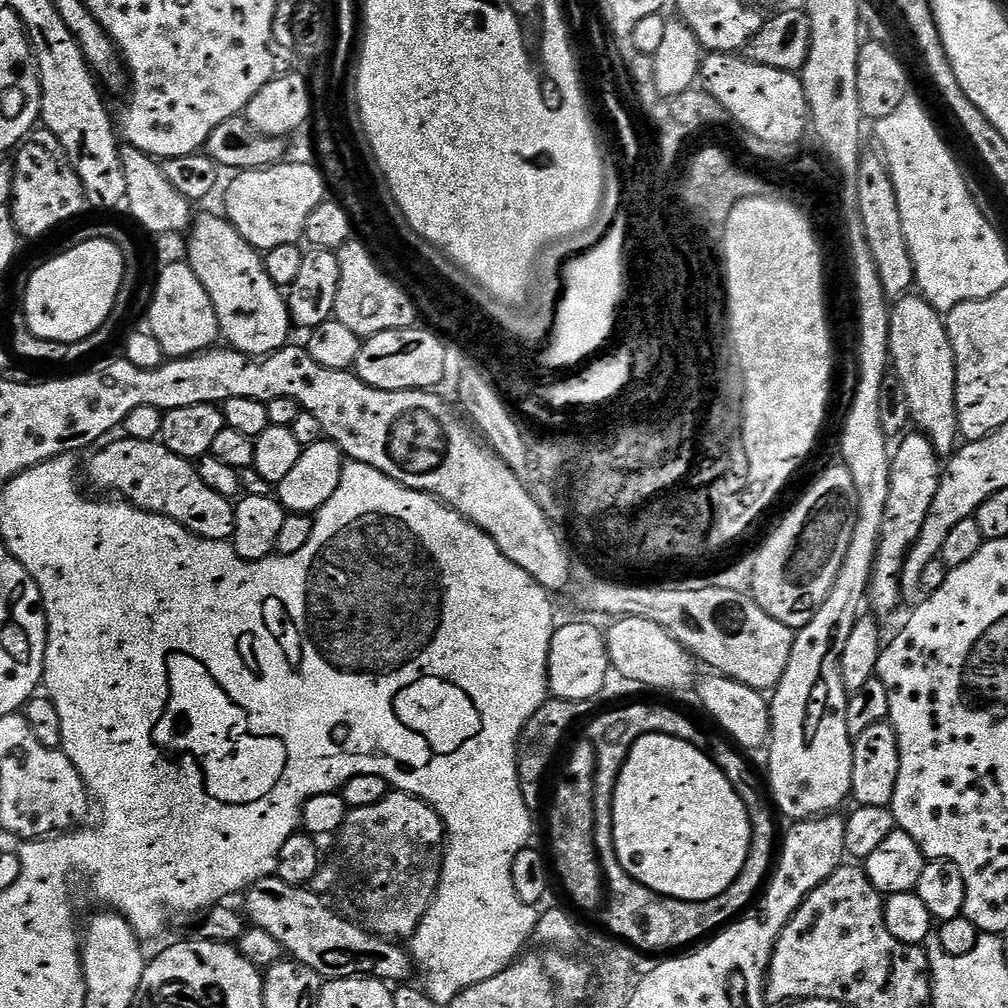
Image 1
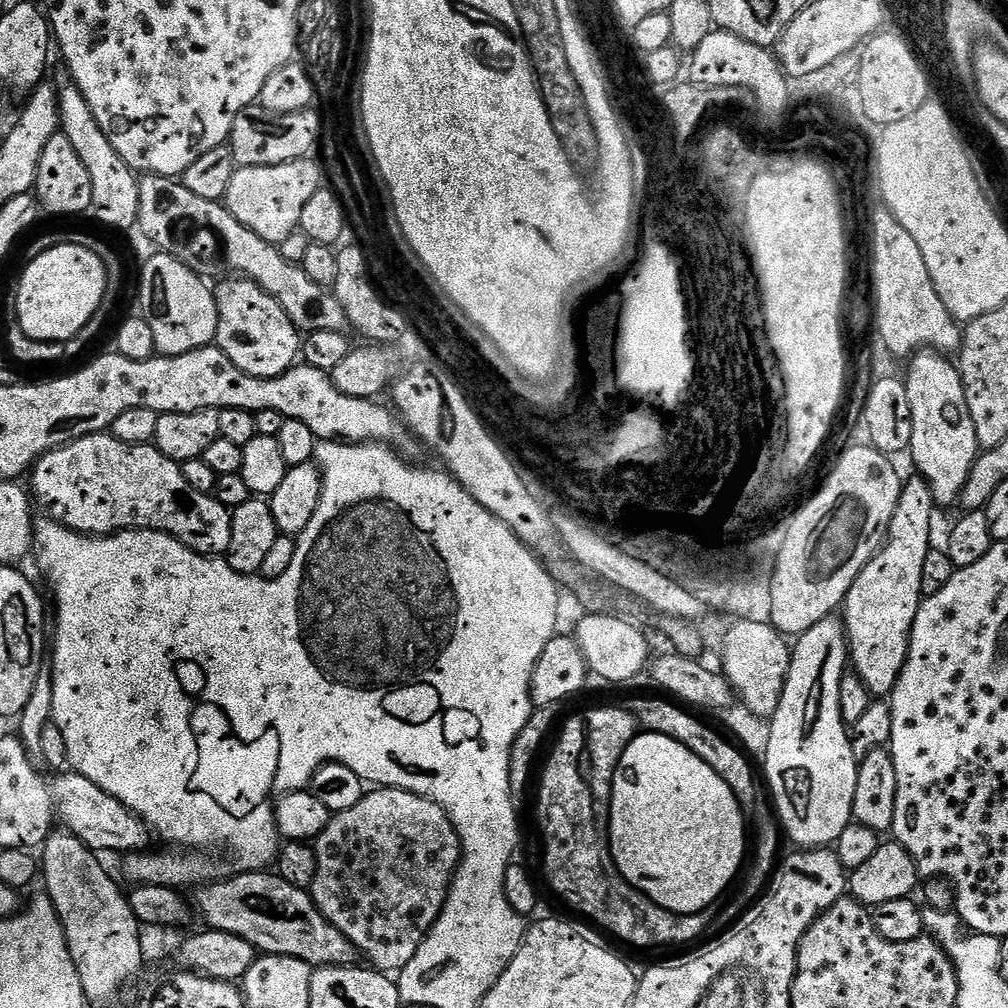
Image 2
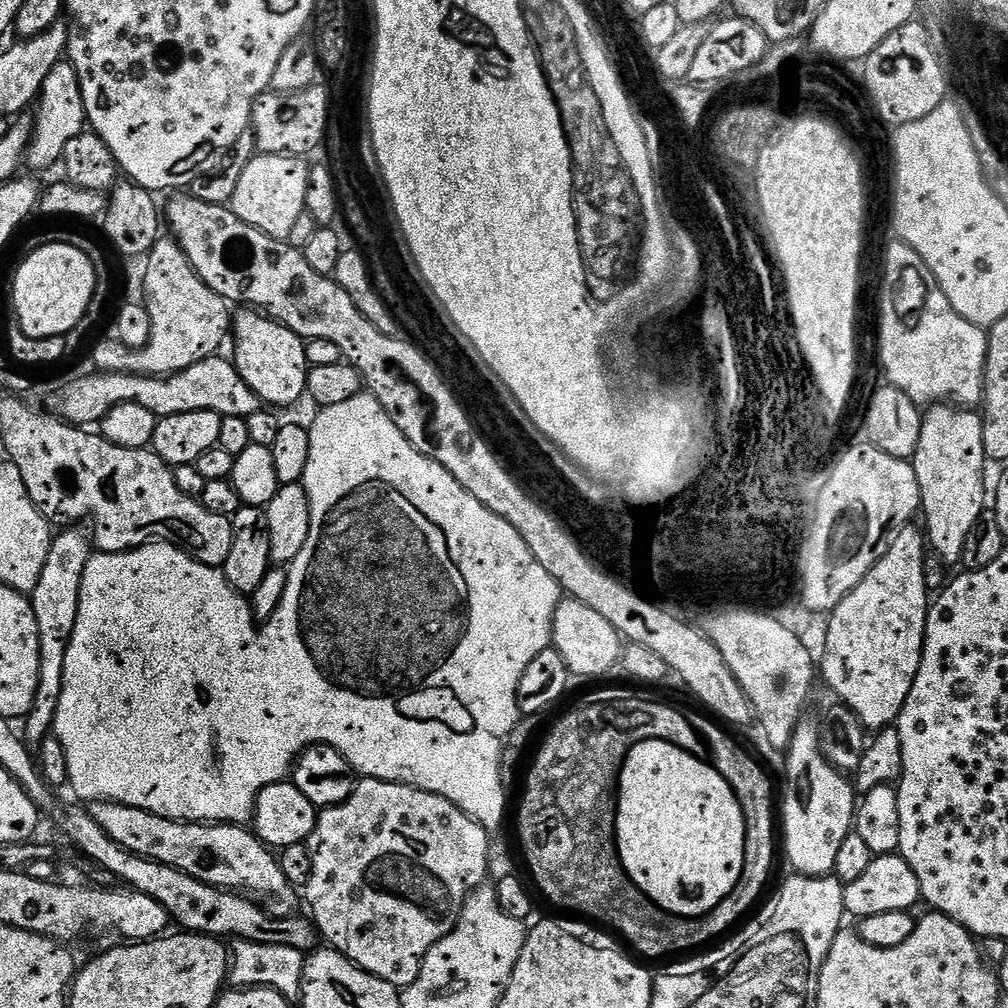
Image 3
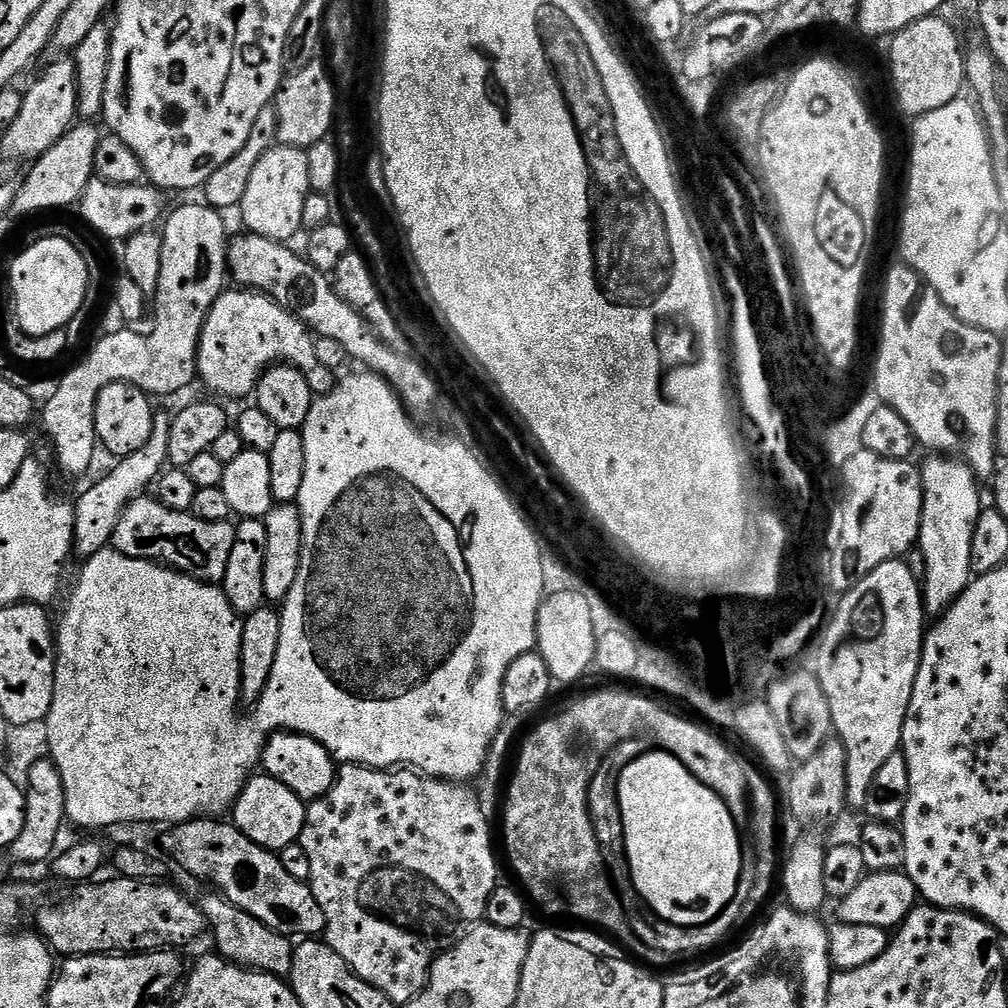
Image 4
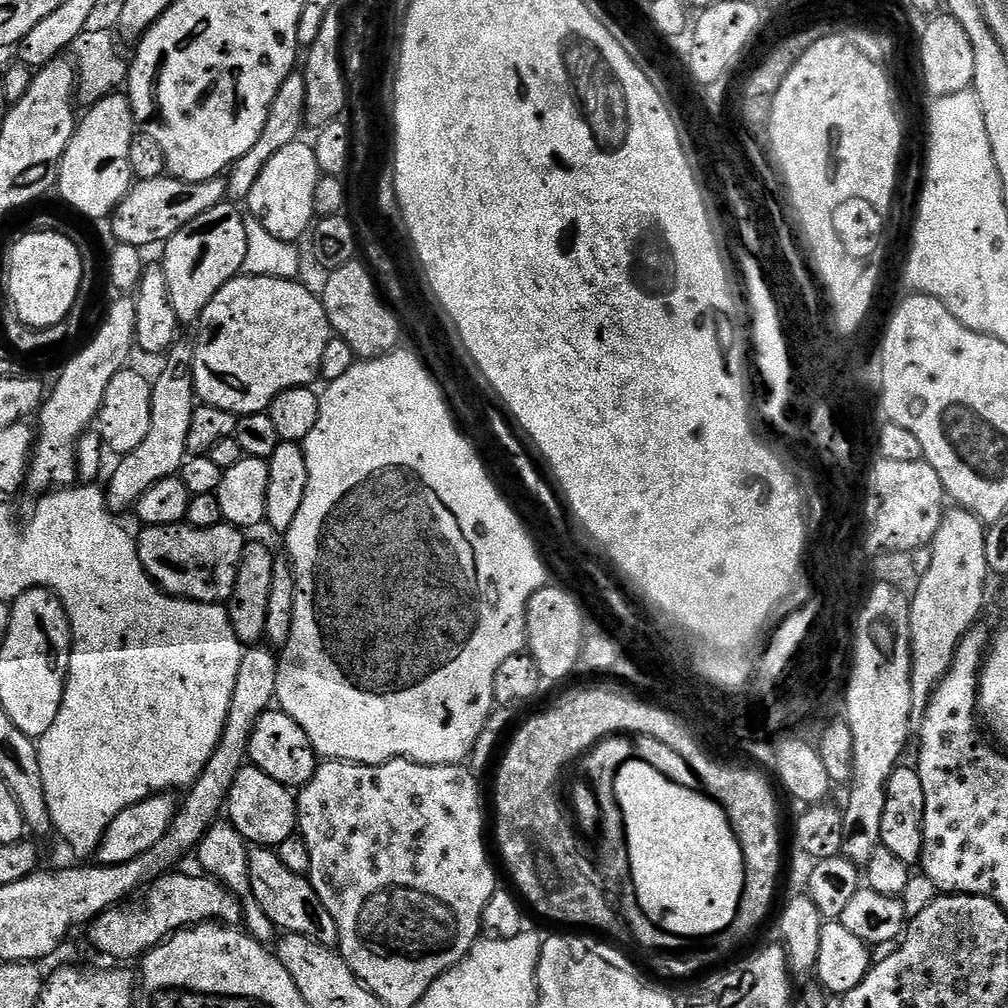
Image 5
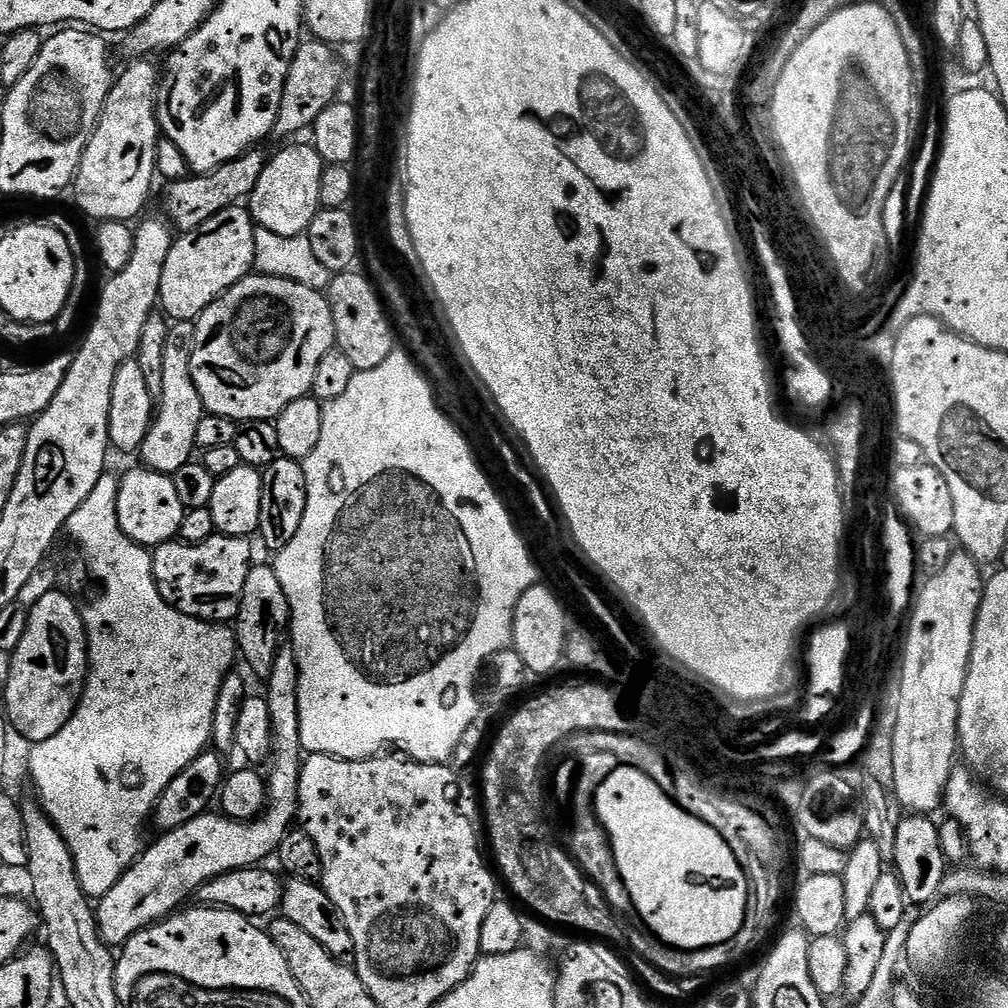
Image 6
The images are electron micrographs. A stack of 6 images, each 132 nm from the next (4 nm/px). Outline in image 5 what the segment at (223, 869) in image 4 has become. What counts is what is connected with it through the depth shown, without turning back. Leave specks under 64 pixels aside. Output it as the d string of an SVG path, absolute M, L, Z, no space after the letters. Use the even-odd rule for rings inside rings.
M256 846L248 853L248 881L252 887L252 897L266 910L266 918L276 925L281 933L305 936L322 946L335 949L338 944L338 930L330 910L322 906L318 894L312 889L311 879L294 874L282 866L275 851L264 846Z

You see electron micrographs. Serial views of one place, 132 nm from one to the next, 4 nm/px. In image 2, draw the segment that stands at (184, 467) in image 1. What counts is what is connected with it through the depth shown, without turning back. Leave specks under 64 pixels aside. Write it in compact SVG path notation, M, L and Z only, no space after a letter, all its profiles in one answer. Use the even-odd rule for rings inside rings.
M95 432L93 436L83 436L82 438L78 438L74 442L70 442L66 446L62 446L61 448L56 448L53 452L47 452L46 455L41 458L41 460L36 461L34 467L31 469L30 477L32 476L32 486L30 485L31 491L34 493L36 491L36 496L41 500L42 503L48 507L48 512L52 515L51 519L55 521L55 523L62 524L66 528L72 529L73 532L82 532L85 536L110 536L113 532L126 532L130 528L149 528L150 530L154 530L155 532L165 532L166 534L170 534L173 538L175 538L178 542L182 542L187 548L190 550L194 550L195 552L200 553L201 556L211 556L213 558L220 558L225 555L228 551L228 547L230 546L230 530L232 529L232 509L227 508L226 506L222 506L222 502L218 502L216 500L215 495L199 492L198 490L194 490L194 486L190 484L184 477L184 469L181 467L177 461L171 460L170 458L166 458L166 454L162 454L159 450L156 449L155 443L150 444L127 444L126 442L122 442L117 436L111 435L108 432Z

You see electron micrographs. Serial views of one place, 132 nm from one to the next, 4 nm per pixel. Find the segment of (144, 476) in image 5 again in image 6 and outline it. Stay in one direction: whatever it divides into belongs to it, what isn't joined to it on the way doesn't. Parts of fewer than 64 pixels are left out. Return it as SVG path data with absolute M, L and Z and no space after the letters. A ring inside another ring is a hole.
M176 322L168 329L168 337L165 342L165 356L162 358L163 383L162 396L154 408L154 419L152 429L146 434L138 453L139 459L147 467L161 472L164 476L171 476L172 473L182 470L193 459L192 452L197 451L196 439L198 438L198 422L206 415L206 401L198 394L196 383L192 377L192 341L194 339L194 328L188 322Z

